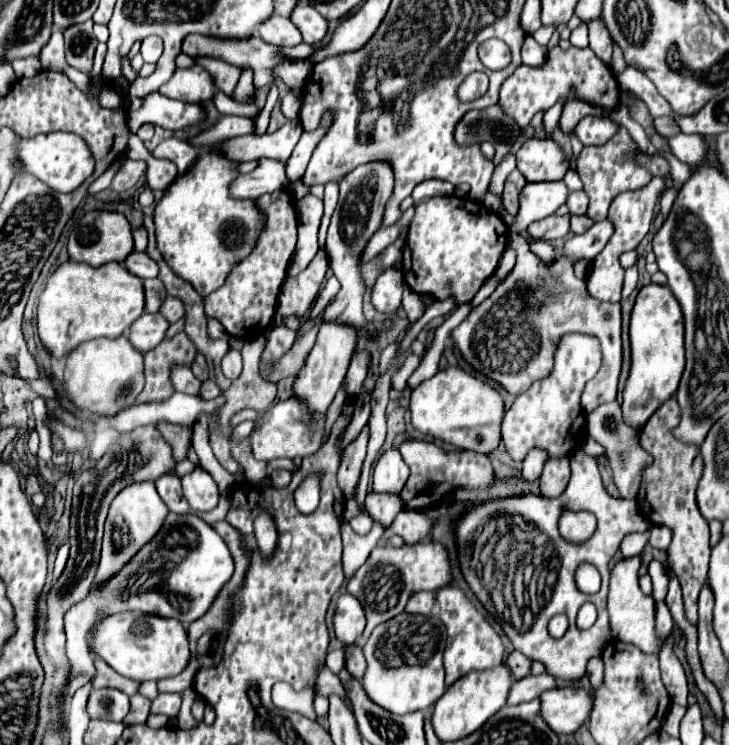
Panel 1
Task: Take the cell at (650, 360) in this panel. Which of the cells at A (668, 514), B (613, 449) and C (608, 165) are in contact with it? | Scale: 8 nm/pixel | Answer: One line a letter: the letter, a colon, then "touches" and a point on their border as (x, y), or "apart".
A: touches (656, 410)
B: touches (624, 422)
C: apart

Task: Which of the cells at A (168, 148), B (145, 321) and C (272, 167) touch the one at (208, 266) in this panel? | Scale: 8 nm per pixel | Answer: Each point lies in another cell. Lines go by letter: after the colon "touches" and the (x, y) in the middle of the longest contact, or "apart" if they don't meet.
A: touches (191, 165)
B: apart
C: touches (232, 196)

